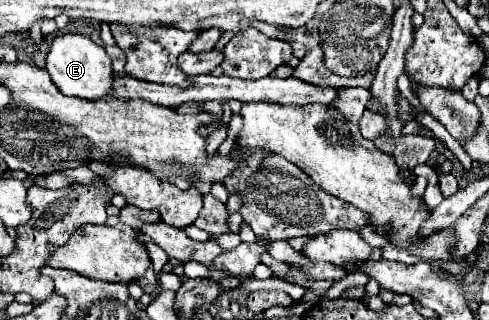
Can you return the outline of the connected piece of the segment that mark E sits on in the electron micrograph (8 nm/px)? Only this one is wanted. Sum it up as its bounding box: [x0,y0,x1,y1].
[45,33,113,99]

